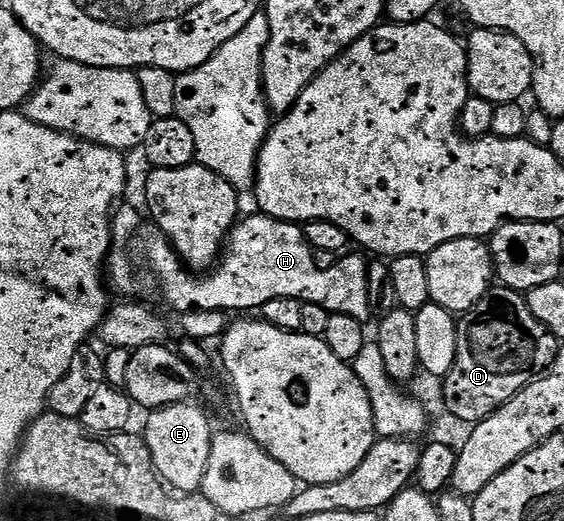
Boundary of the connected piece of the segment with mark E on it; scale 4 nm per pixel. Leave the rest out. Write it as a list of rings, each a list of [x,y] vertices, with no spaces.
[[[187,399],[175,405],[166,405],[162,409],[153,410],[146,421],[146,446],[152,451],[152,463],[158,476],[171,490],[179,494],[197,493],[204,483],[204,471],[208,471],[208,455],[212,451],[214,442],[215,426],[210,426],[210,417],[198,405],[193,405],[193,400]]]

